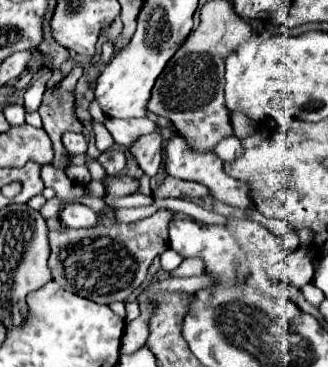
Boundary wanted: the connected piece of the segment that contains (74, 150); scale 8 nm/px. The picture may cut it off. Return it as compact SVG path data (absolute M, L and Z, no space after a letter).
M66 131L62 135L62 143L64 143L68 155L84 155L86 147L88 147L88 143L86 143L82 133L70 133L70 131Z

